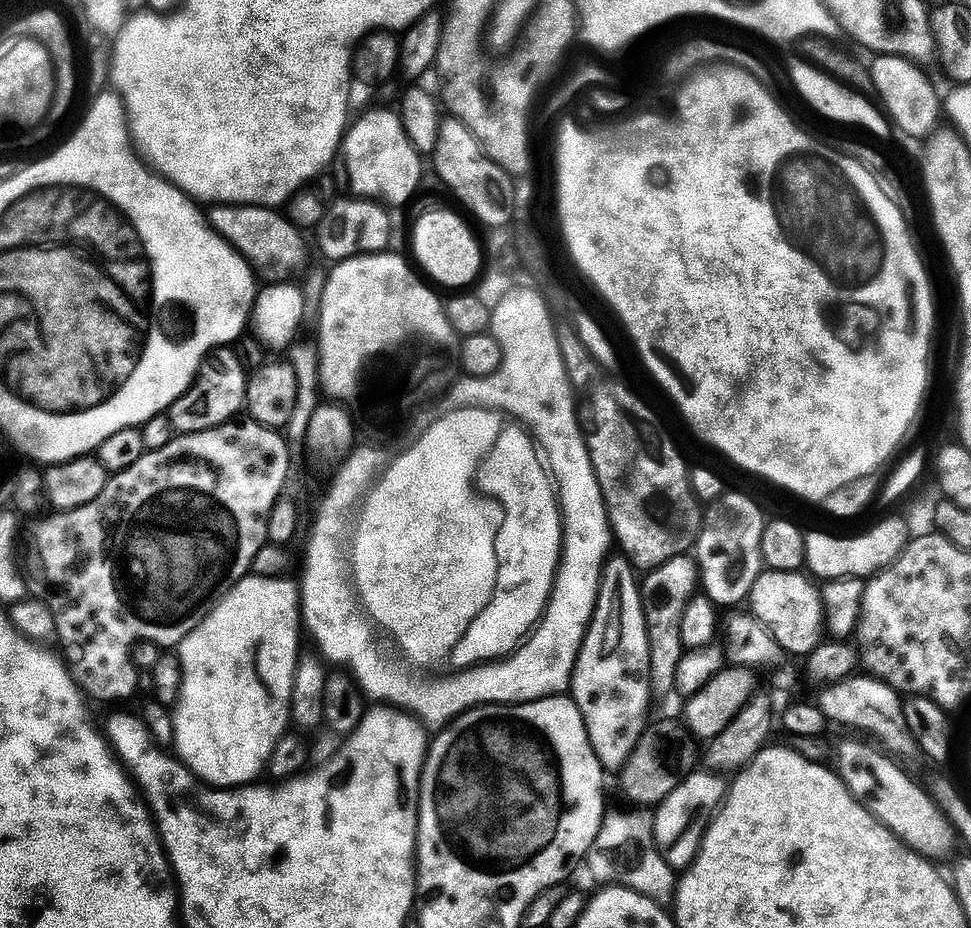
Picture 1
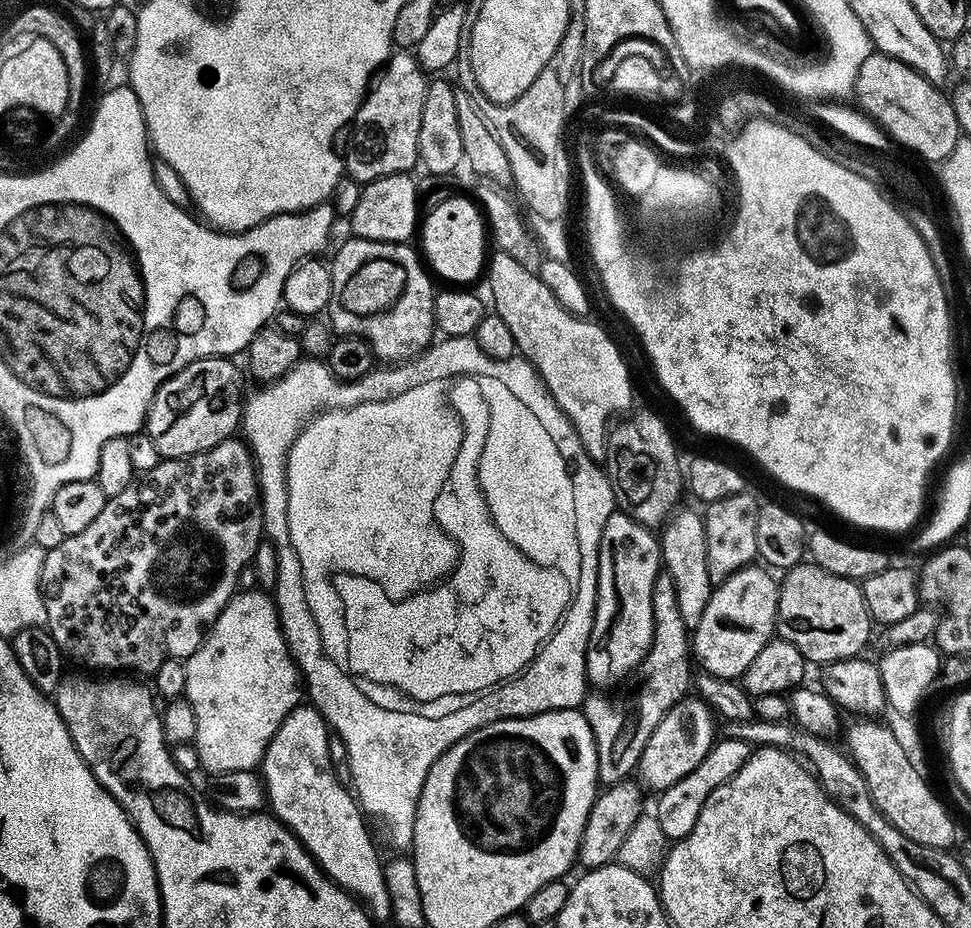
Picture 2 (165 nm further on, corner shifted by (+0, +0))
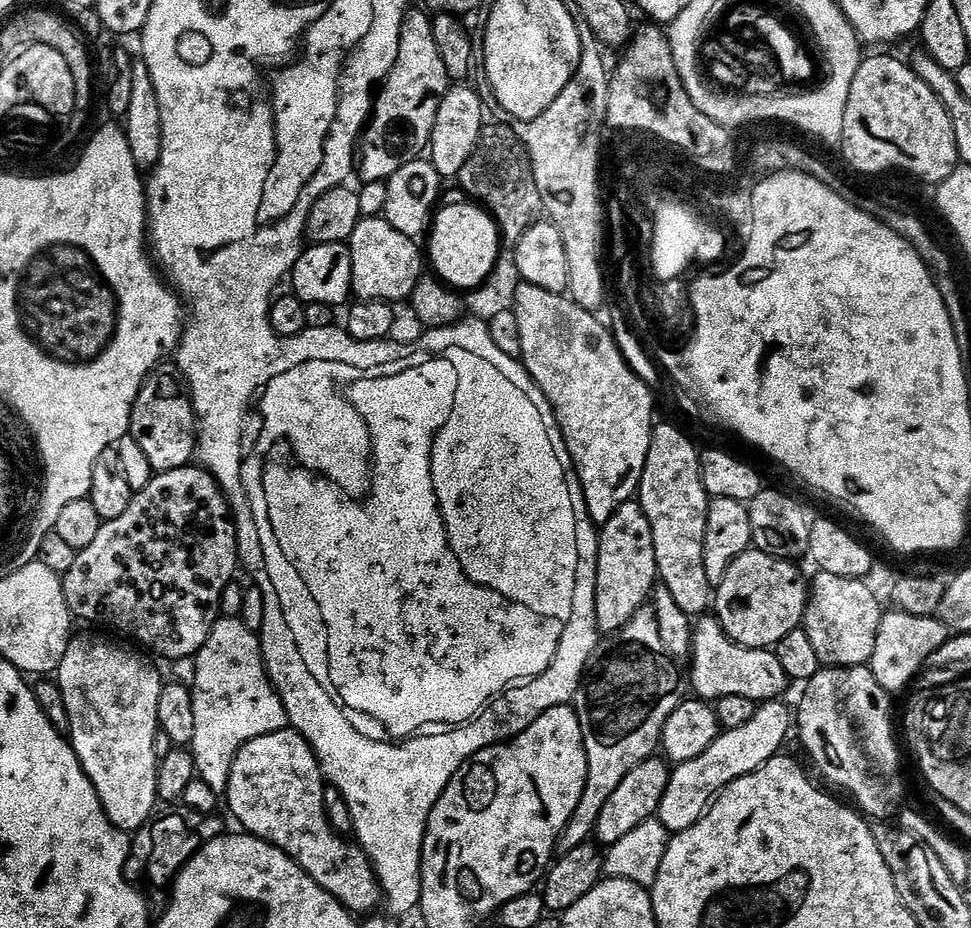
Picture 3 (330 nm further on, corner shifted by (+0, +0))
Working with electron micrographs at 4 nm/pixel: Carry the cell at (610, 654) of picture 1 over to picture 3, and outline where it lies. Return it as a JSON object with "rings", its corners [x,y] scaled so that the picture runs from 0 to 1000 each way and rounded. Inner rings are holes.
{"rings":[[[658,542],[636,545],[616,573],[618,587],[614,602],[614,676],[619,682],[634,683],[649,670],[657,656],[664,654],[668,638],[678,625],[674,575]]]}

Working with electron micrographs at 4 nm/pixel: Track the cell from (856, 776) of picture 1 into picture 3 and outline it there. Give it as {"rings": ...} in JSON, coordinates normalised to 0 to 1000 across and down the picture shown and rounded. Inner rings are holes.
{"rings":[[[721,666],[716,669],[713,683],[713,741],[718,751],[736,756],[743,750],[759,749],[778,756],[799,756],[814,738],[805,713],[801,713],[798,702],[785,698],[766,698],[758,694],[742,677],[736,666]]]}

